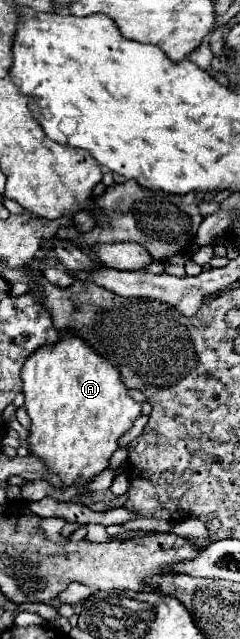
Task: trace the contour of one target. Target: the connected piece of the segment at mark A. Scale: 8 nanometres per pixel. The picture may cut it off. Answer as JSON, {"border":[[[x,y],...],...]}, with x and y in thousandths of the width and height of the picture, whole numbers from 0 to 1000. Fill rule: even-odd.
{"border":[[[288,515],[254,518],[229,540],[171,543],[104,562],[88,593],[113,649],[138,662],[113,687],[129,709],[179,718],[271,759],[346,756],[421,740],[488,703],[488,687],[588,649],[588,631],[538,618],[488,574]]]}

